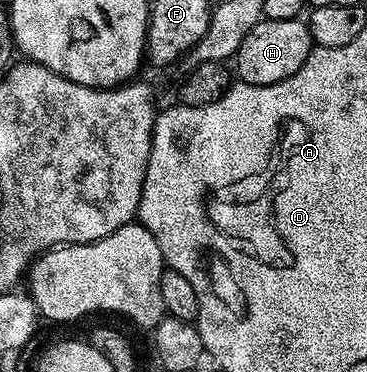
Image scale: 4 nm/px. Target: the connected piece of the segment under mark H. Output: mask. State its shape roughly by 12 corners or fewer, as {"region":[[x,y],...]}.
{"region":[[302,19],[260,20],[233,57],[242,83],[295,76],[313,41]]}

